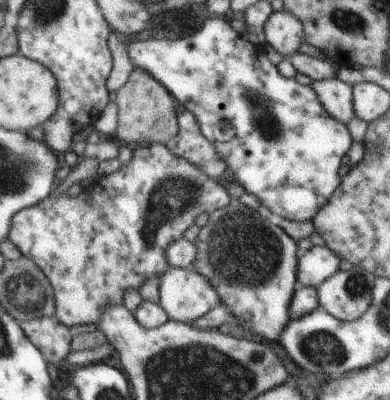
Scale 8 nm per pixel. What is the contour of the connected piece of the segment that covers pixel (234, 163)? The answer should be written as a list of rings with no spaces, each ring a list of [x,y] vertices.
[[[220,16],[209,18],[197,32],[181,34],[173,40],[122,40],[127,42],[126,51],[134,68],[153,76],[195,116],[201,135],[213,144],[246,193],[259,198],[261,206],[271,213],[289,221],[312,221],[341,183],[338,170],[353,141],[348,126],[327,113],[310,85],[281,76],[265,52],[247,42]]]

